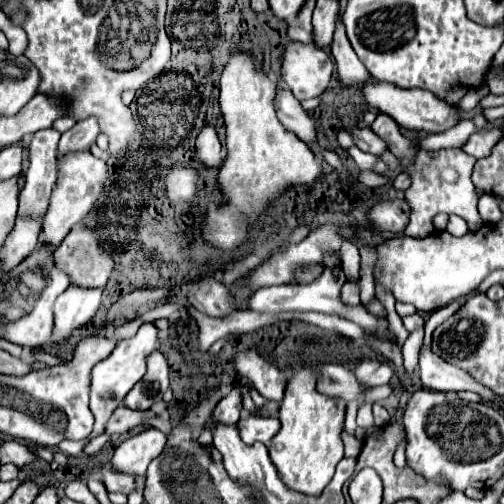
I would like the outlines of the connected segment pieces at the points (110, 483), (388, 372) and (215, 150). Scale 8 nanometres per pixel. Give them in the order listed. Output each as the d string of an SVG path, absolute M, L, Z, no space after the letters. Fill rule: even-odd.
M100 469L104 477L104 485L108 491L124 491L130 493L134 489L134 475L130 473L116 473L112 469Z
M364 359L358 363L354 373L356 373L356 377L360 377L360 381L364 381L364 385L376 387L376 385L390 383L394 369L390 363L386 363L382 359Z
M206 125L200 131L198 139L196 139L196 157L206 167L218 167L218 165L222 165L220 149L222 149L222 143L218 139L216 127L214 125Z

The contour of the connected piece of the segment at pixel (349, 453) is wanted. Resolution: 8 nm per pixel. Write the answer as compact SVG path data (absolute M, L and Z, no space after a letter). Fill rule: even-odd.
M345 429L342 431L342 440L344 443L344 456L357 458L362 450L363 443L359 441L355 436L350 436L345 431Z

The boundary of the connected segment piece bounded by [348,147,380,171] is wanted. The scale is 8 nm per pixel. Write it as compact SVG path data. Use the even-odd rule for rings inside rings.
M350 147L350 149L348 149L348 153L352 155L352 159L356 161L356 165L358 165L358 169L360 169L360 171L374 171L376 161L380 159L380 157L376 157L376 155L370 155L370 153L360 151L358 147Z

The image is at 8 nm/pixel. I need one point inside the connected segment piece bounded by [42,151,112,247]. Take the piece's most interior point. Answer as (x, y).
(81, 177)

